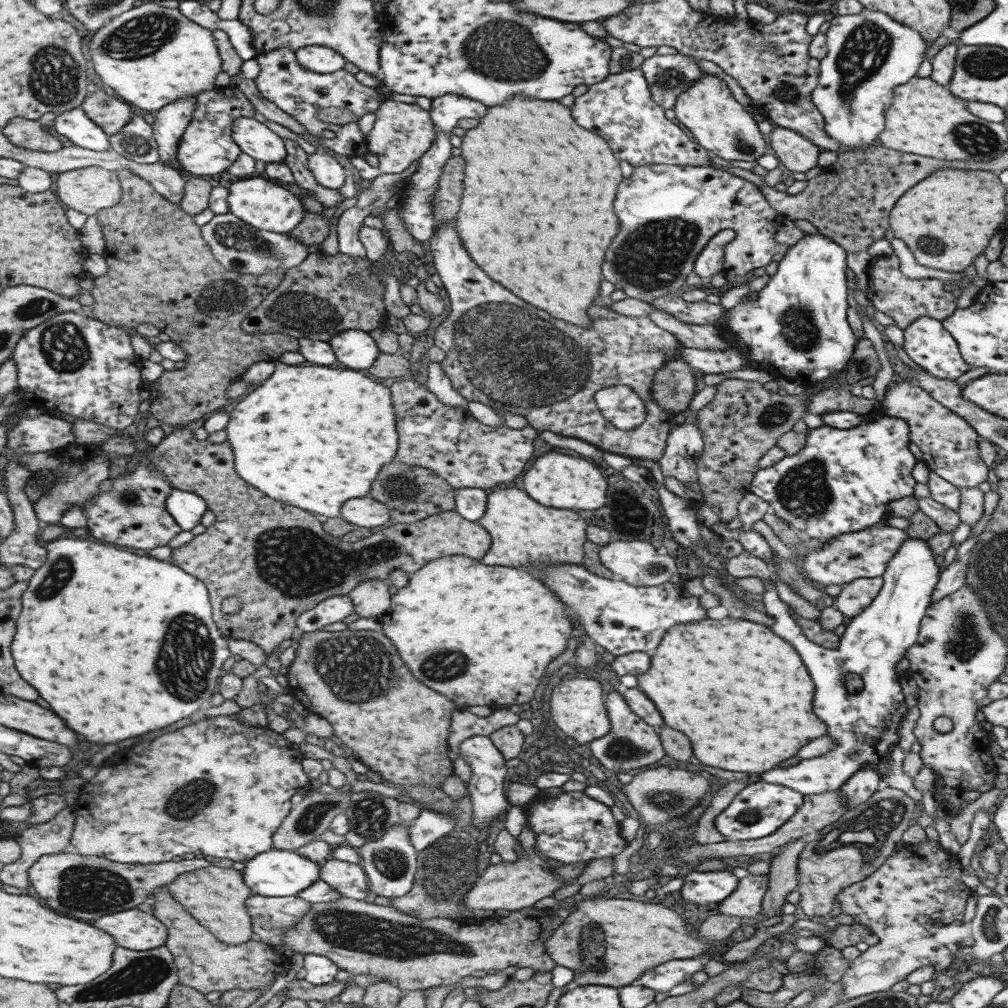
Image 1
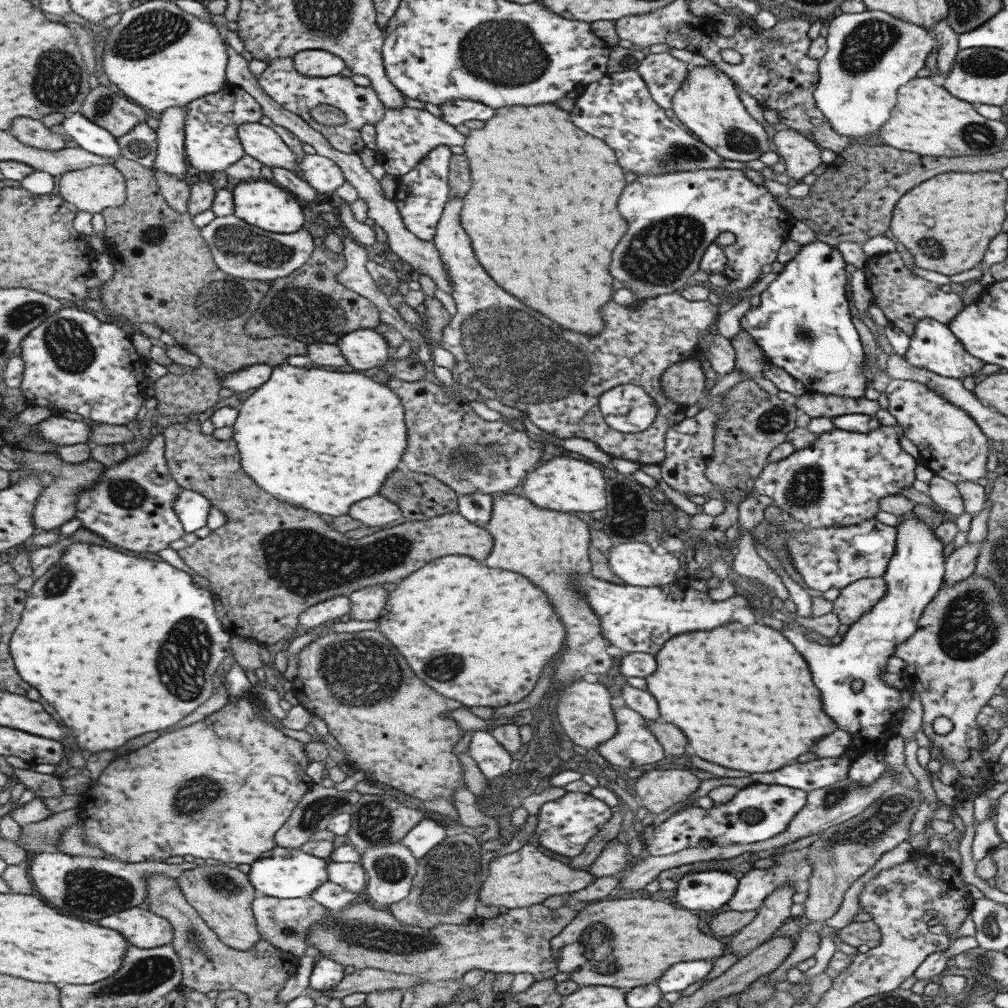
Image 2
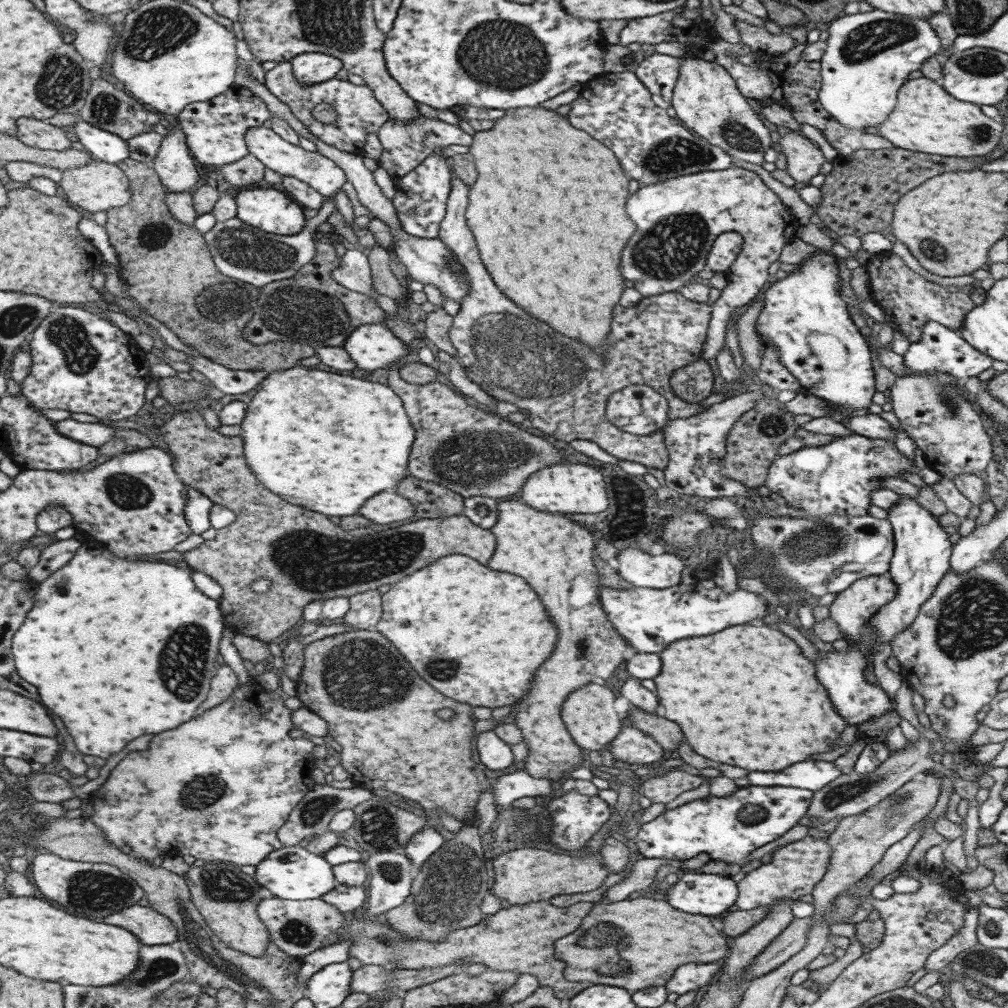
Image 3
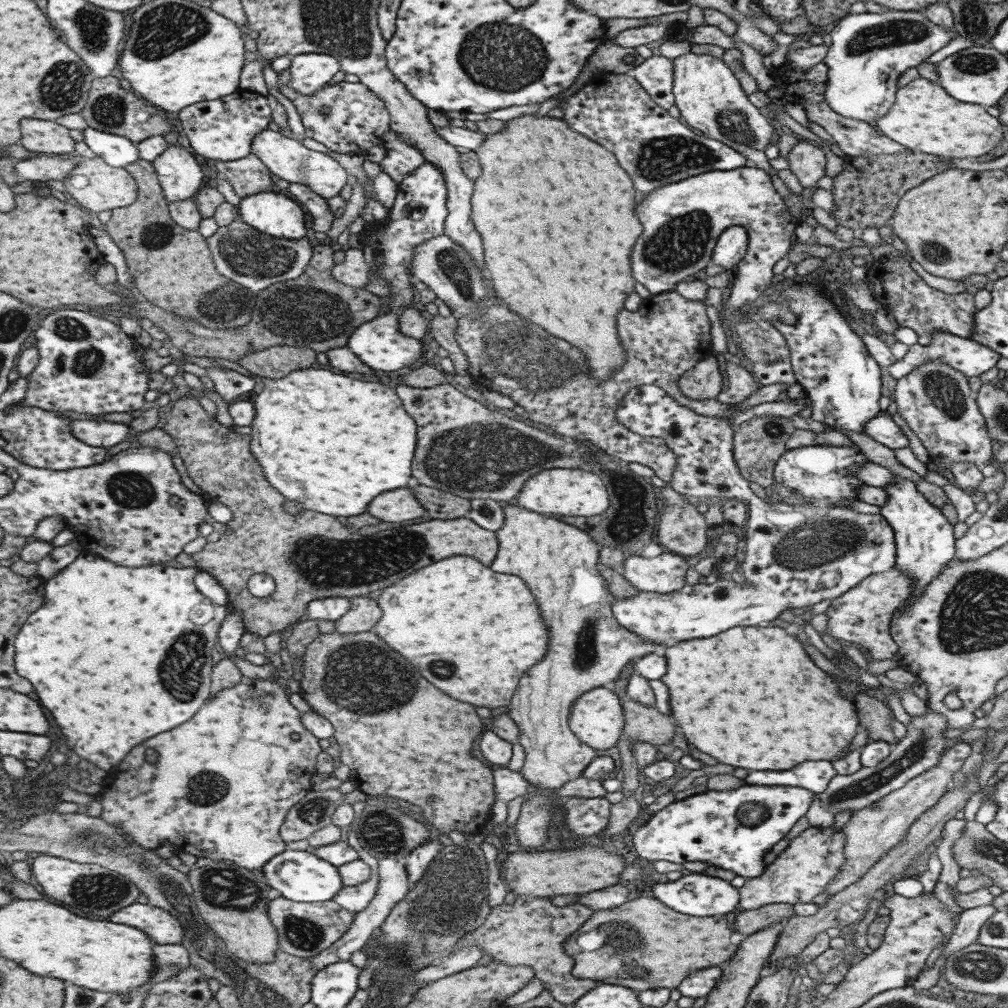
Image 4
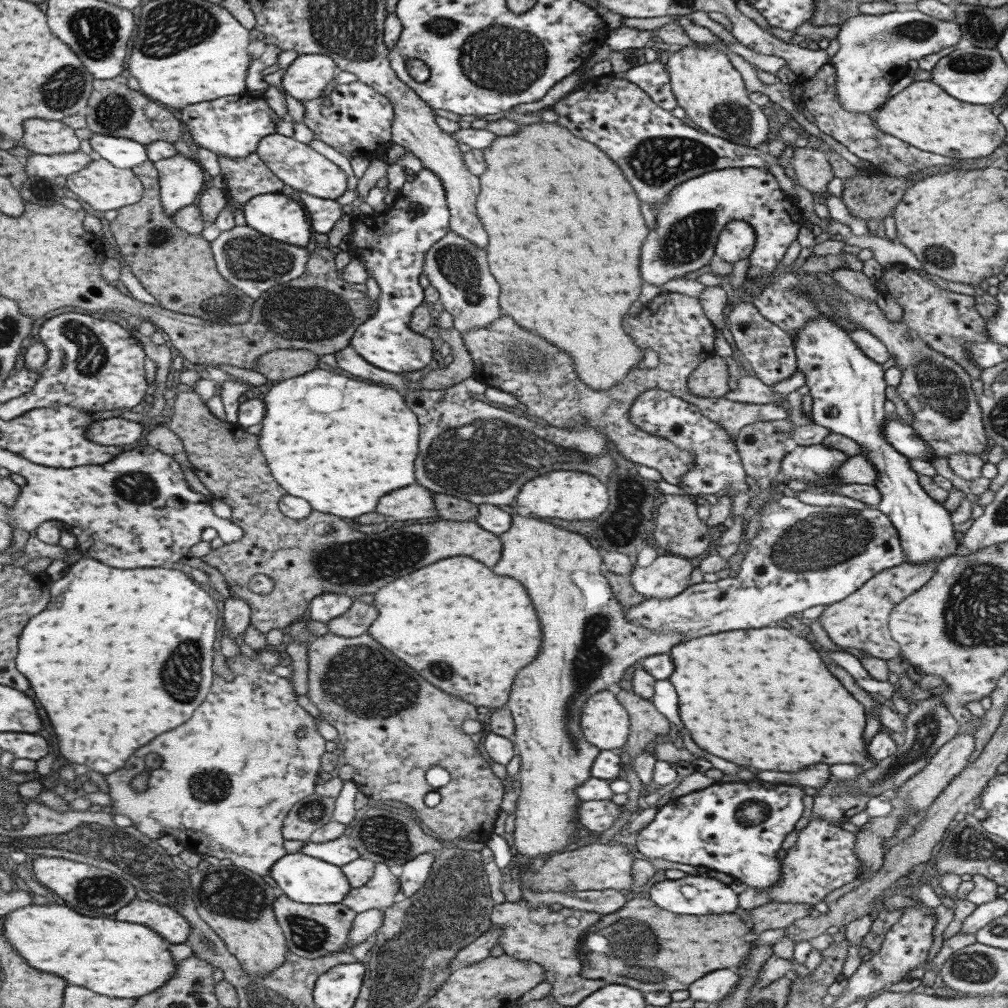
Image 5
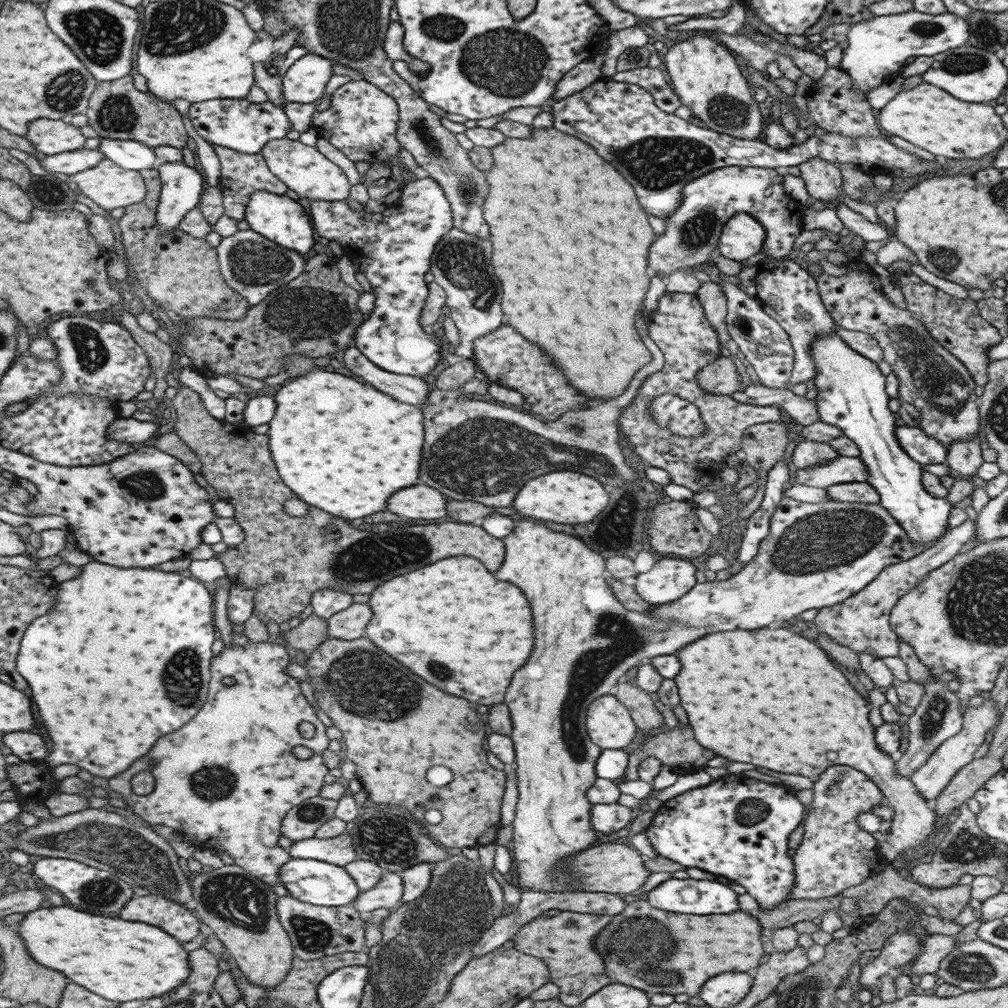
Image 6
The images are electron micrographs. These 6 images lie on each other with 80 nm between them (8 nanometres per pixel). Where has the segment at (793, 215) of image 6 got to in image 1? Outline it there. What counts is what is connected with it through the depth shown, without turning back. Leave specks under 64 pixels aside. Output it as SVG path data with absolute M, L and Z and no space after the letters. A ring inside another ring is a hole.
M652 164L633 167L629 184L627 178L623 178L617 186L613 212L619 220L619 230L603 254L601 276L625 296L646 303L663 295L678 294L684 289L684 279L692 271L699 252L710 237L725 229L735 232L733 241L724 248L723 274L728 282L732 282L733 278L741 280L750 270L764 267L775 254L777 243L773 241L773 234L786 221L769 206L757 186L739 176L708 166Z

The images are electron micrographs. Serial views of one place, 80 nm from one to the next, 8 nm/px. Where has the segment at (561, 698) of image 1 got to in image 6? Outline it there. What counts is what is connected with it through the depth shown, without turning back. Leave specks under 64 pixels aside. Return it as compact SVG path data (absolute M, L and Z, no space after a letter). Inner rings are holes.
M609 694L599 696L589 704L585 729L595 746L609 750L622 749L637 734L629 711Z

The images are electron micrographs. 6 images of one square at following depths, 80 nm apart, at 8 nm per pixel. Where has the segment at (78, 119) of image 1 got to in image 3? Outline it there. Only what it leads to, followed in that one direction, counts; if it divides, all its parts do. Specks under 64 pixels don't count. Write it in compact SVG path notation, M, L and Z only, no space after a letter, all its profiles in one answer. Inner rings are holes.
M79 118L72 130L76 133L82 146L92 153L95 159L119 164L130 157L127 140L99 128L83 118Z

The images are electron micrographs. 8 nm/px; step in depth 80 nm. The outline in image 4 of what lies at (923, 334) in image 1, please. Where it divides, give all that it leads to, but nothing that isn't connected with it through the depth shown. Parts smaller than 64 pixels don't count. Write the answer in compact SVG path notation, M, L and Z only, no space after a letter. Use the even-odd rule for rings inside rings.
M933 331L928 345L920 345L919 343L909 345L906 353L900 360L891 363L889 366L885 366L883 370L885 374L889 374L889 376L897 380L909 374L911 370L921 366L924 362L936 360L937 362L945 363L968 379L970 376L978 376L982 372L995 367L995 363L999 358L1000 356L994 350L989 350L986 346L981 346L974 340L955 336L950 332Z

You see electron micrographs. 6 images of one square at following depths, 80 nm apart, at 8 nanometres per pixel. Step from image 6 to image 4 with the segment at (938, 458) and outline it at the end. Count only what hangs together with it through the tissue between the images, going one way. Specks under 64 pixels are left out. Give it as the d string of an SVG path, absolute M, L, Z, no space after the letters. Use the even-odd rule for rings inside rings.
M886 413L870 418L864 424L862 430L869 438L879 442L879 444L883 444L883 446L887 446L887 448L893 451L901 447L908 447L907 436L901 432L897 423L887 416Z

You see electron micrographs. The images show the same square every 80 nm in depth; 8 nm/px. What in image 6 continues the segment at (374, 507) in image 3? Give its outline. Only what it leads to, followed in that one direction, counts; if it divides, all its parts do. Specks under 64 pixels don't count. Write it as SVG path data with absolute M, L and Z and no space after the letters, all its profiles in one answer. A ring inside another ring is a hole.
M419 484L401 488L393 496L389 496L385 510L407 520L435 520L446 515L446 498L434 488Z

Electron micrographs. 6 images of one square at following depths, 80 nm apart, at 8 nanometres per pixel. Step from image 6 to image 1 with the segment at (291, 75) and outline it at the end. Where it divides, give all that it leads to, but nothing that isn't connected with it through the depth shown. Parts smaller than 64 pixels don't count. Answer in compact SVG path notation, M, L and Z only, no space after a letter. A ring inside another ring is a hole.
M317 45L298 48L294 53L299 66L319 74L329 74L342 69L346 62L338 52Z

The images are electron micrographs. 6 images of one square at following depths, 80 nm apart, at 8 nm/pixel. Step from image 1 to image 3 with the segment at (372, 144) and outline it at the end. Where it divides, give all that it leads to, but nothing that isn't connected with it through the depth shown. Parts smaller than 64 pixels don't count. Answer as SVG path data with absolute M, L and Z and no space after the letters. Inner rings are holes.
M420 114L408 123L394 123L393 119L388 118L385 124L379 127L376 136L382 148L377 165L394 179L401 178L407 172L412 171L436 149L442 148L442 146L451 146L451 144L468 147L472 139L471 135L461 131L458 125L447 124L439 119L425 118Z

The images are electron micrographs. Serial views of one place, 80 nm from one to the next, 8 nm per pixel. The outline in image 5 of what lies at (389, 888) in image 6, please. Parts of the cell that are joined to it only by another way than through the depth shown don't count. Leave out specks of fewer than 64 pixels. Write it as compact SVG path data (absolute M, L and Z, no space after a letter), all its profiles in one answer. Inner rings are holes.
M377 862L374 864L371 878L359 888L350 888L348 894L340 900L340 903L355 913L369 909L387 908L399 897L396 892L397 889L399 889L399 880L395 877L395 871L389 869L385 863Z

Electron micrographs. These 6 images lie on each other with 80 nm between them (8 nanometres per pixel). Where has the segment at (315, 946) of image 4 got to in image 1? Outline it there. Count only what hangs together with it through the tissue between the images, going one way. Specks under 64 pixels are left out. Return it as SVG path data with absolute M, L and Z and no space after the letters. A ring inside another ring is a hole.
M251 895L244 900L244 907L256 939L286 948L283 932L300 921L310 909L310 903L297 896Z

